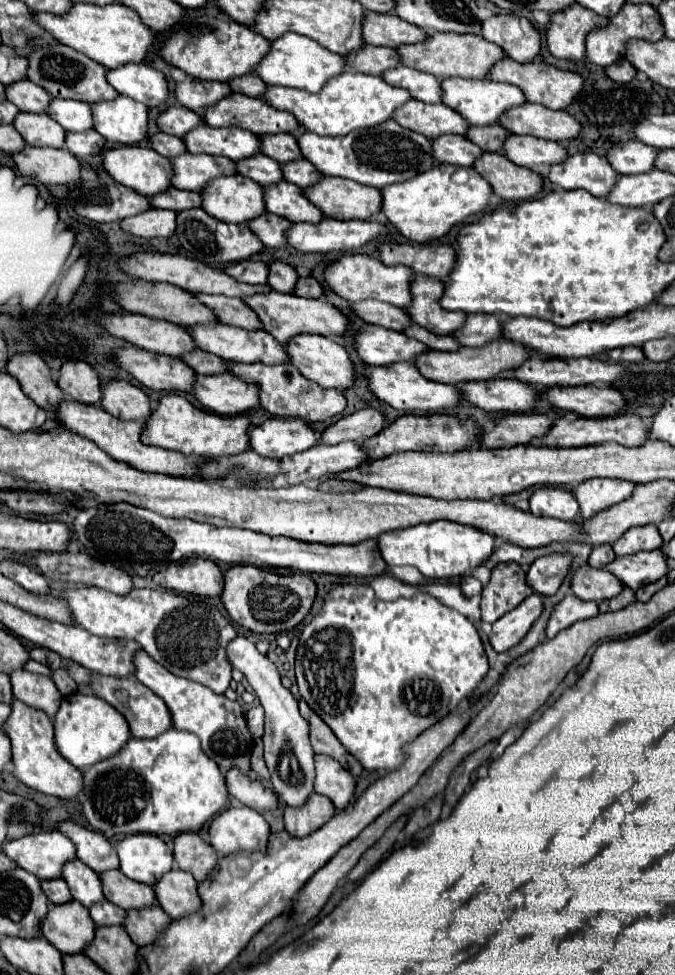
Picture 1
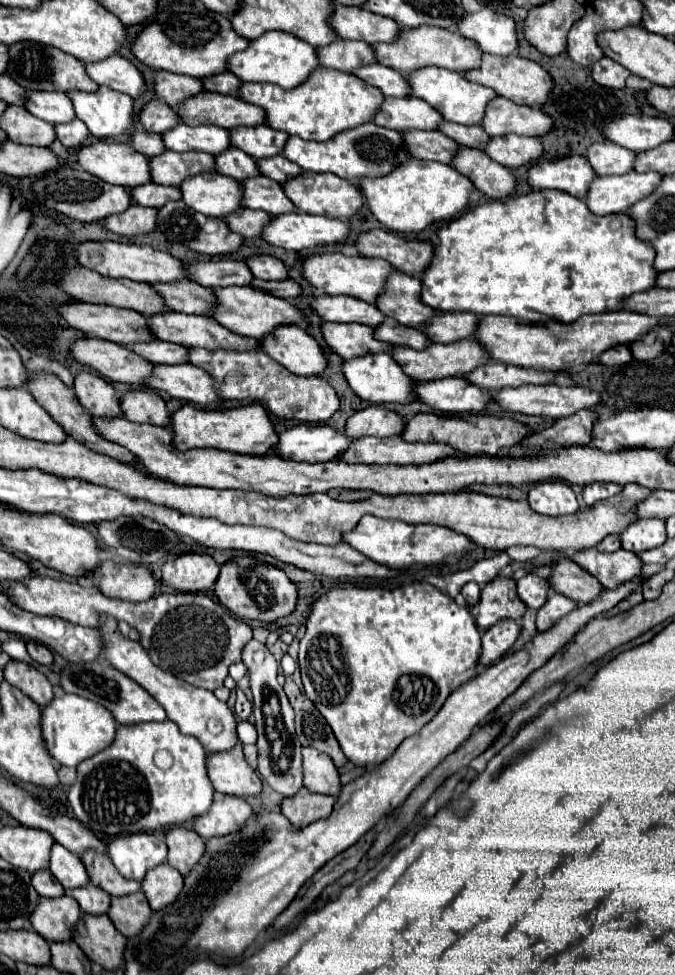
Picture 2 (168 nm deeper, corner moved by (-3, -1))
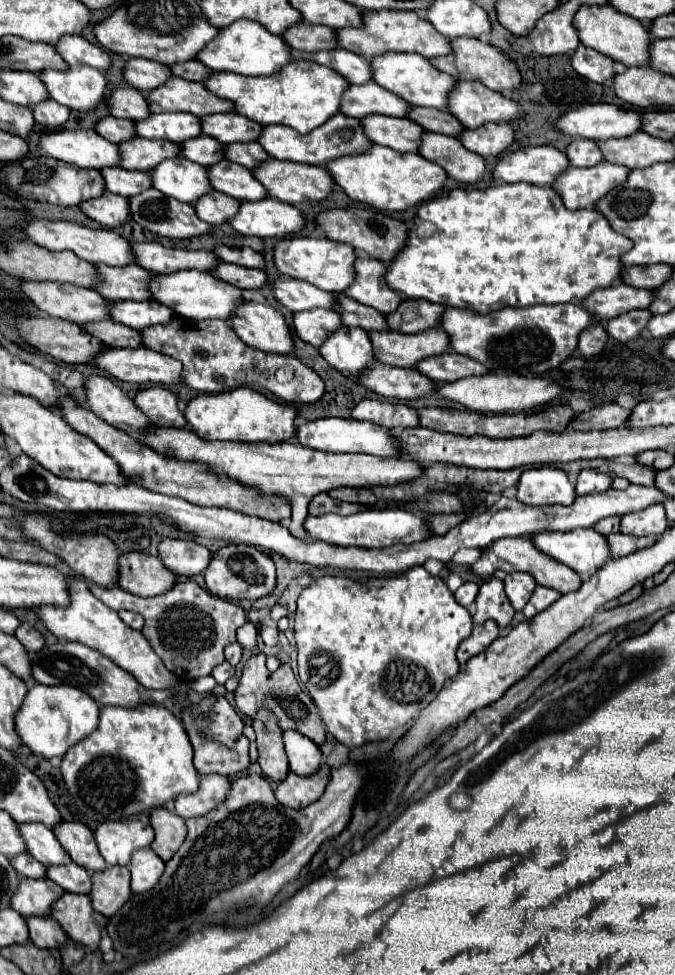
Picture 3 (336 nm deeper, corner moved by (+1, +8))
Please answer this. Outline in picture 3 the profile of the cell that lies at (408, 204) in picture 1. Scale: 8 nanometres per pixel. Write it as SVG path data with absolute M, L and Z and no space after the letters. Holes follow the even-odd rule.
M374 144L364 154L354 154L354 156L332 160L326 164L326 168L332 174L334 182L354 202L362 202L362 204L368 204L372 208L386 210L386 212L402 212L434 198L442 190L448 178L444 168L436 166L434 162L428 162L420 154L398 152L380 144Z

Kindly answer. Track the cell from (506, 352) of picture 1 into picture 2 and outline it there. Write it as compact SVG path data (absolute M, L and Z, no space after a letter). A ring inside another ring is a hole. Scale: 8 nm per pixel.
M472 337L460 339L460 341L450 343L450 345L434 345L432 343L422 351L396 345L396 347L390 349L390 355L404 369L404 373L414 381L432 381L432 379L444 379L444 377L458 377L458 375L464 375L466 371L472 371L472 369L484 365L484 361L488 361L488 355L484 355L484 347L480 347Z

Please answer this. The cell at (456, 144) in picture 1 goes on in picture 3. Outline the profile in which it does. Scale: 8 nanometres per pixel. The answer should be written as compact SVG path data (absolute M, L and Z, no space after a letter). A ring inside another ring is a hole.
M372 114L362 120L364 132L374 144L394 148L398 152L418 152L422 134L426 132L422 126L416 126L410 118L396 116L380 116Z

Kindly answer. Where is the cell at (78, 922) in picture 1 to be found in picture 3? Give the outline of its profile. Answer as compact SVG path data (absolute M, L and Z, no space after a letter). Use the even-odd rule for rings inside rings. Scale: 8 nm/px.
M24 878L12 896L12 908L24 918L30 916L50 916L52 902L62 898L64 890L52 880L30 880Z

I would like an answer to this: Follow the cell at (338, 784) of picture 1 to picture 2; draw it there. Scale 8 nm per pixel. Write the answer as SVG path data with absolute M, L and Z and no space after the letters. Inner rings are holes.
M302 747L302 765L304 765L304 787L308 791L334 797L340 793L340 775L332 759L328 759L328 755L312 747Z

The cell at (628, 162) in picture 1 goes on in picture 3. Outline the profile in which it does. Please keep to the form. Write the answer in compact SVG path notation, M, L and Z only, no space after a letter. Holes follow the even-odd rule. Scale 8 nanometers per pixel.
M572 140L570 146L566 148L566 156L572 166L596 166L598 162L604 162L604 154L600 154L596 142L592 140Z

